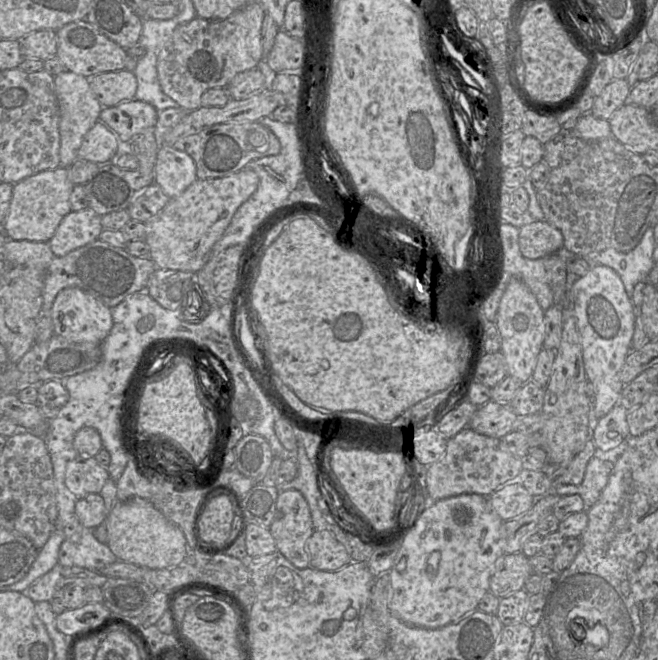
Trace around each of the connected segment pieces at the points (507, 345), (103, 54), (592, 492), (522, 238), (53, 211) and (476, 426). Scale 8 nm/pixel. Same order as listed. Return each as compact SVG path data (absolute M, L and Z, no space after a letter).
M517 279L507 285L496 313L496 327L501 338L500 353L503 355L508 376L521 383L531 380L537 357L543 349L544 311L538 305L531 291Z
M81 19L66 24L57 30L57 54L69 72L92 78L105 72L120 71L125 69L127 51L98 31L86 19Z
M592 457L587 466L584 479L579 485L560 485L554 492L558 496L577 494L582 497L585 508L592 507L606 487L614 464Z
M534 221L520 227L518 246L524 258L537 260L561 250L563 236L560 230L548 221Z
M62 166L39 172L14 184L9 214L5 221L7 238L48 242L62 219L72 211L70 196L73 187L68 168Z
M489 401L477 409L468 427L479 434L500 439L515 430L516 420L517 415L509 404Z

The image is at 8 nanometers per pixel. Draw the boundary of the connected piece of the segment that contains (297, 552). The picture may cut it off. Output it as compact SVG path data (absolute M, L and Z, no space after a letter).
M297 490L280 492L276 501L276 513L269 527L279 551L298 569L309 567L306 543L314 532L309 505L304 496Z

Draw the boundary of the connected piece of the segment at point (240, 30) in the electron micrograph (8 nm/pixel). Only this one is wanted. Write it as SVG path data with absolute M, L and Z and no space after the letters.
M259 1L248 4L224 20L196 16L178 26L163 46L157 60L162 91L180 108L193 111L209 89L227 88L238 74L259 66L262 61L261 28L266 11Z

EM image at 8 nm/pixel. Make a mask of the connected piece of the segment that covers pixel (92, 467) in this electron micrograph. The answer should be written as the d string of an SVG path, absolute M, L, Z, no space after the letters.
M77 456L66 466L65 485L78 499L91 493L100 494L109 478L108 470L95 457Z

